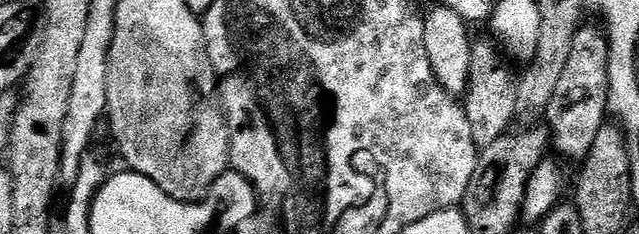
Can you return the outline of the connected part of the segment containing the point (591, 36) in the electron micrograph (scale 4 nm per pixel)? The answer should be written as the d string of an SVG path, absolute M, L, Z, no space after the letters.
M601 25L579 26L576 36L572 36L572 49L560 76L560 85L556 87L556 96L552 96L552 104L548 104L544 115L548 142L555 155L563 159L586 158L600 128L607 125L610 108L609 59L610 42L606 39L605 29Z

